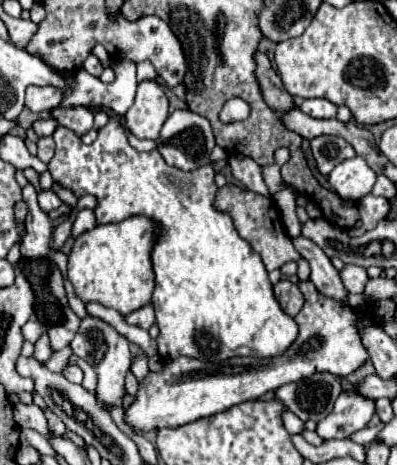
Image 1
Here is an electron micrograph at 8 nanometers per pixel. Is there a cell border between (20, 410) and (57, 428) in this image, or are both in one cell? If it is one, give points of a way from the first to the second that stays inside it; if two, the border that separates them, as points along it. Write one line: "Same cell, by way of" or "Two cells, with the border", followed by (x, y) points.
Two cells, with the border (43, 409), (46, 417), (47, 435)

